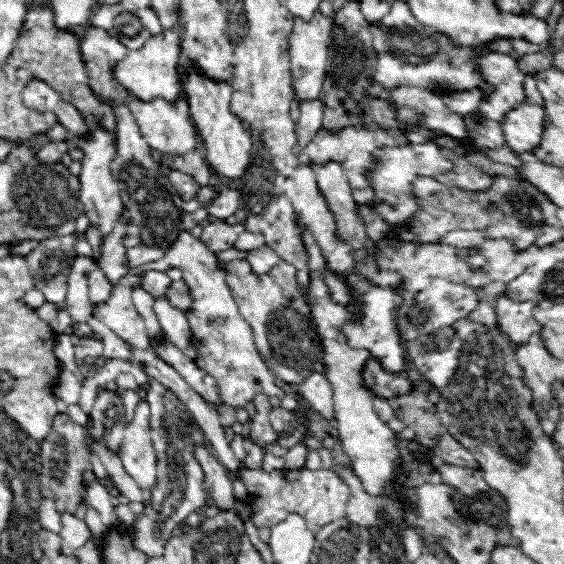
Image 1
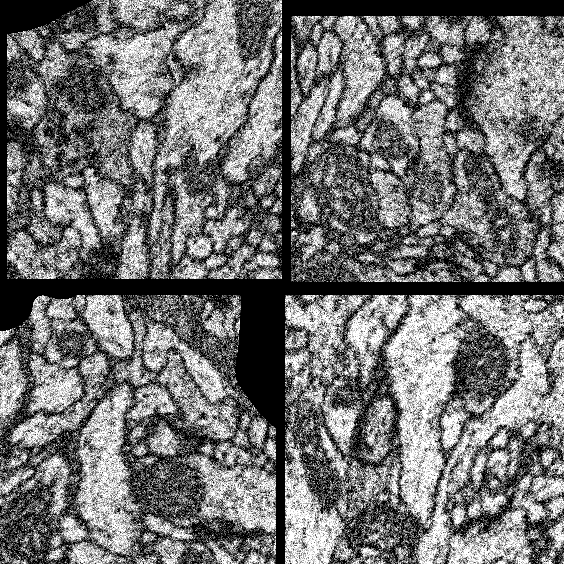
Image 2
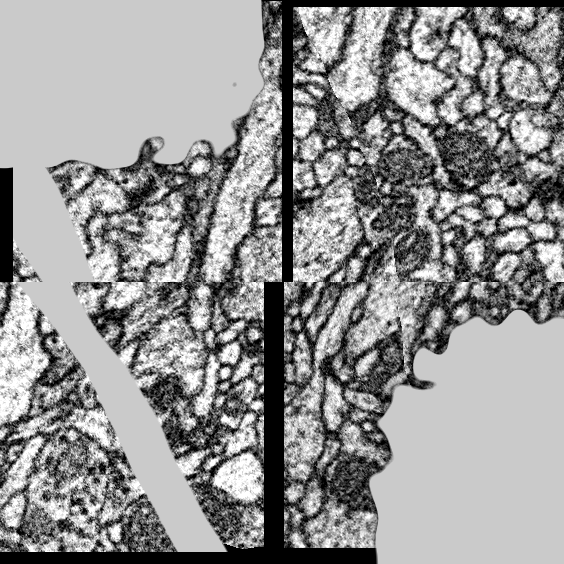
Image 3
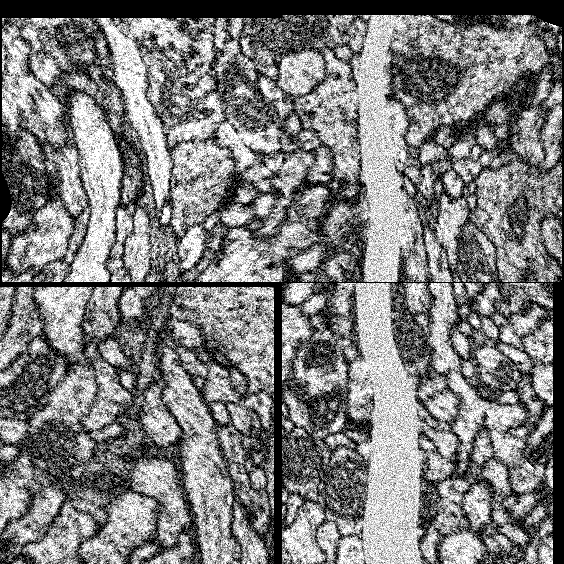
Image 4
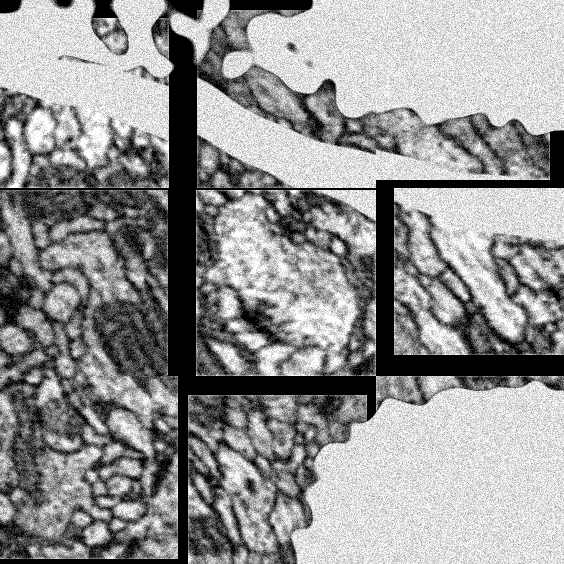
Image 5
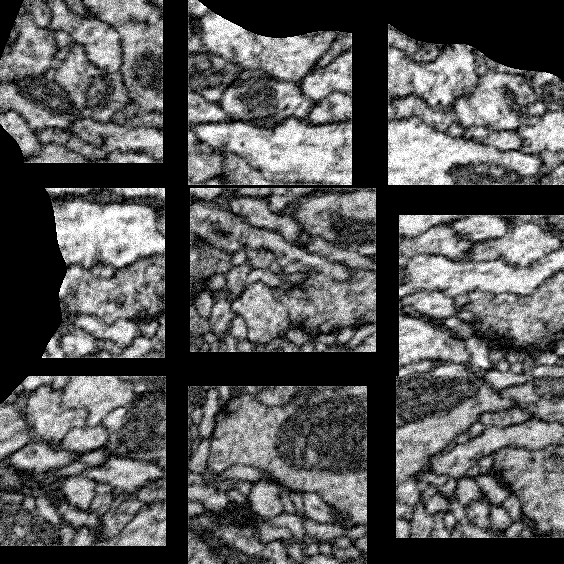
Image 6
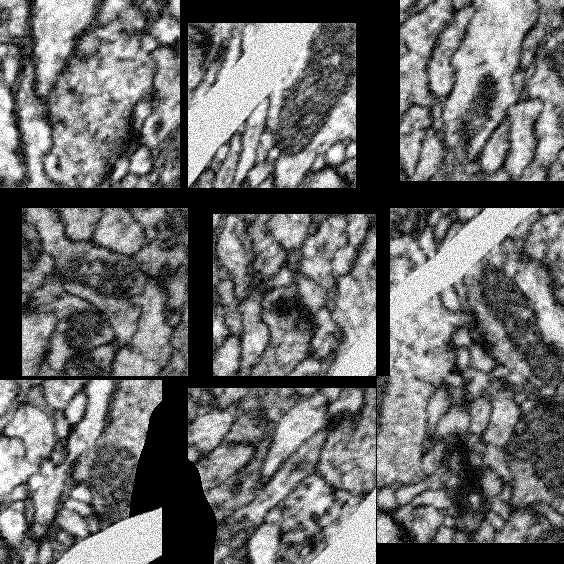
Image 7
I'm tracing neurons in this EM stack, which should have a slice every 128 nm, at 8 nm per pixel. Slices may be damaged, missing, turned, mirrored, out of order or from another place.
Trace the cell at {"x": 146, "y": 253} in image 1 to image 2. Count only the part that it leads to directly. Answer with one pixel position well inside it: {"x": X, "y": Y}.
{"x": 87, "y": 555}

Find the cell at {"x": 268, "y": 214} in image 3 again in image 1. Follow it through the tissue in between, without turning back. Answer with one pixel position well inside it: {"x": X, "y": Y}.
{"x": 262, "y": 259}

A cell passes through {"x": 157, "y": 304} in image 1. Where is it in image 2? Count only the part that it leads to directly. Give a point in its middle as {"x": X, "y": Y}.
{"x": 298, "y": 131}

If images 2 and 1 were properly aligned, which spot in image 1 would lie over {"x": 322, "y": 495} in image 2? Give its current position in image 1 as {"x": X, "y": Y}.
{"x": 483, "y": 407}

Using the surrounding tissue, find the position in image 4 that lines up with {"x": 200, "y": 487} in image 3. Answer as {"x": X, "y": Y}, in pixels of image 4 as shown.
{"x": 274, "y": 56}

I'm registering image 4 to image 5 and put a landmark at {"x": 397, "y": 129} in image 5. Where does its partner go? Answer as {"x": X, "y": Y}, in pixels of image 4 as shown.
{"x": 70, "y": 350}

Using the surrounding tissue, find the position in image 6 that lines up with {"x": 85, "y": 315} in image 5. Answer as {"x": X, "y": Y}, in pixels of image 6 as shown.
{"x": 277, "y": 476}

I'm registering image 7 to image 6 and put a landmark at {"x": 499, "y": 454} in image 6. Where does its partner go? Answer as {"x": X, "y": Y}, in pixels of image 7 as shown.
{"x": 330, "y": 181}

